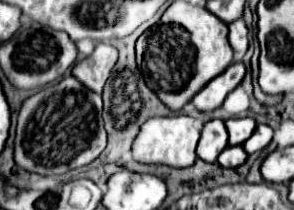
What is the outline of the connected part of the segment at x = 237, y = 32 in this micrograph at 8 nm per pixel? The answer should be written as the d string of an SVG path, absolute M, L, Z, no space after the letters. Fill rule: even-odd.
M241 18L229 24L229 42L231 42L233 50L235 50L233 62L241 62L245 52L247 52L247 42L249 42L247 40L247 26L245 26L245 22Z

